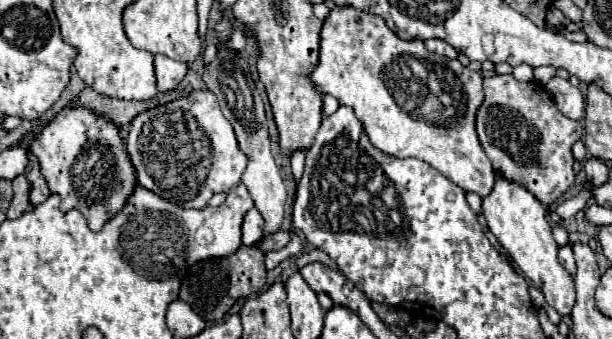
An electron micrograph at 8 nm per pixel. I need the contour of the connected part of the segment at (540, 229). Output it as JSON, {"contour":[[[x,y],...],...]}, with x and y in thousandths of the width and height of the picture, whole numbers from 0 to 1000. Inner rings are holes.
{"contour":[[[815,525],[806,566],[789,584],[789,637],[809,702],[832,737],[845,791],[864,820],[877,826],[891,885],[917,926],[930,932],[940,903],[940,826],[910,767],[910,714],[900,696],[900,661],[891,631],[891,608],[858,555]]]}

